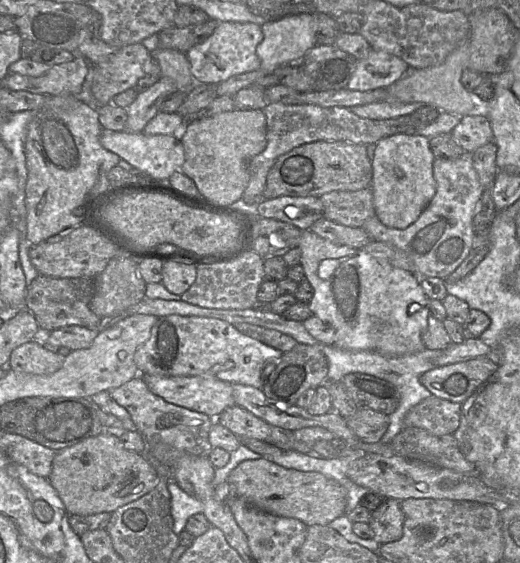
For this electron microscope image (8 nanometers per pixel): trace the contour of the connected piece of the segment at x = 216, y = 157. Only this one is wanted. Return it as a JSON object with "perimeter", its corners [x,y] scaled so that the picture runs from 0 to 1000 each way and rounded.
{"perimeter":[[[502,194],[448,195],[415,202],[408,208],[367,215],[346,236],[354,261],[356,286],[348,304],[373,321],[385,345],[408,364],[442,369],[444,362],[463,353],[479,325],[477,288],[504,272],[513,259],[512,206]]]}

